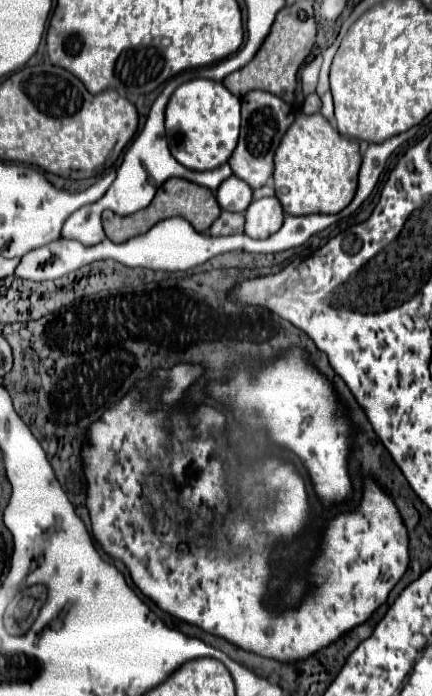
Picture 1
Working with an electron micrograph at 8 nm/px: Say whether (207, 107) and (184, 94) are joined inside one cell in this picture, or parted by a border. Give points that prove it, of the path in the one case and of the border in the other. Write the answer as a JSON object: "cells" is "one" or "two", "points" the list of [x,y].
{"cells":"one","points":[[200,88]]}

